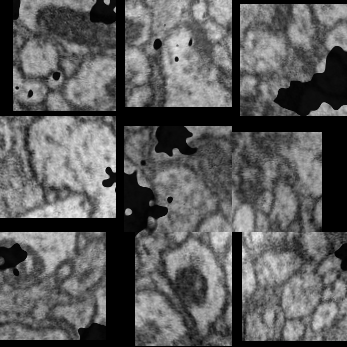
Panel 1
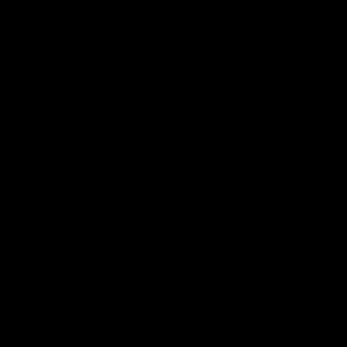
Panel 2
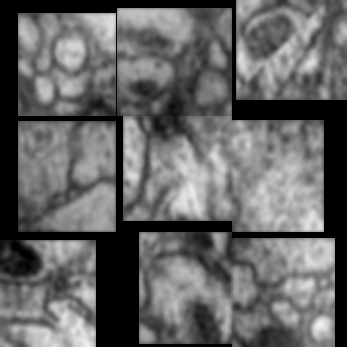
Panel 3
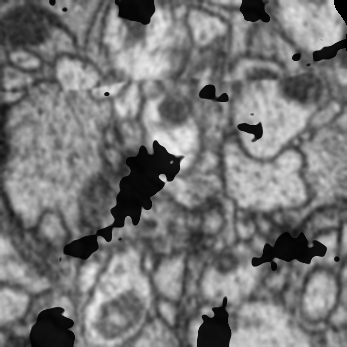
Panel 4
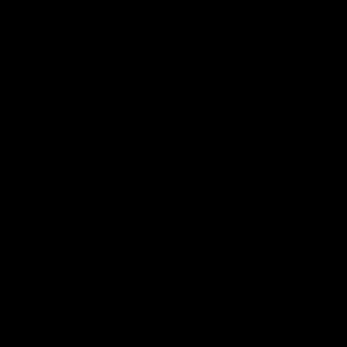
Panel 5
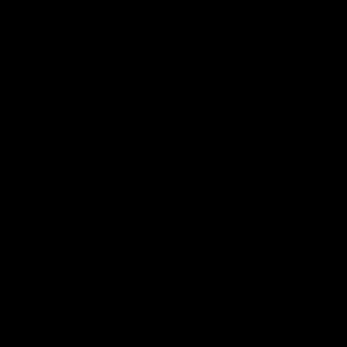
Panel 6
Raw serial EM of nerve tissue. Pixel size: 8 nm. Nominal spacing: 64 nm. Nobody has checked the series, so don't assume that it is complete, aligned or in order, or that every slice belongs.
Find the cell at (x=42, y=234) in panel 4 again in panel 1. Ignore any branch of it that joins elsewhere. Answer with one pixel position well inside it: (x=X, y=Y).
(x=285, y=211)

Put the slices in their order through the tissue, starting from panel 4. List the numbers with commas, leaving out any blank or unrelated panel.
4, 3, 1

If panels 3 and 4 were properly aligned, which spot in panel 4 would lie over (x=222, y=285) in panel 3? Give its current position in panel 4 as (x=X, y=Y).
(x=118, y=65)

